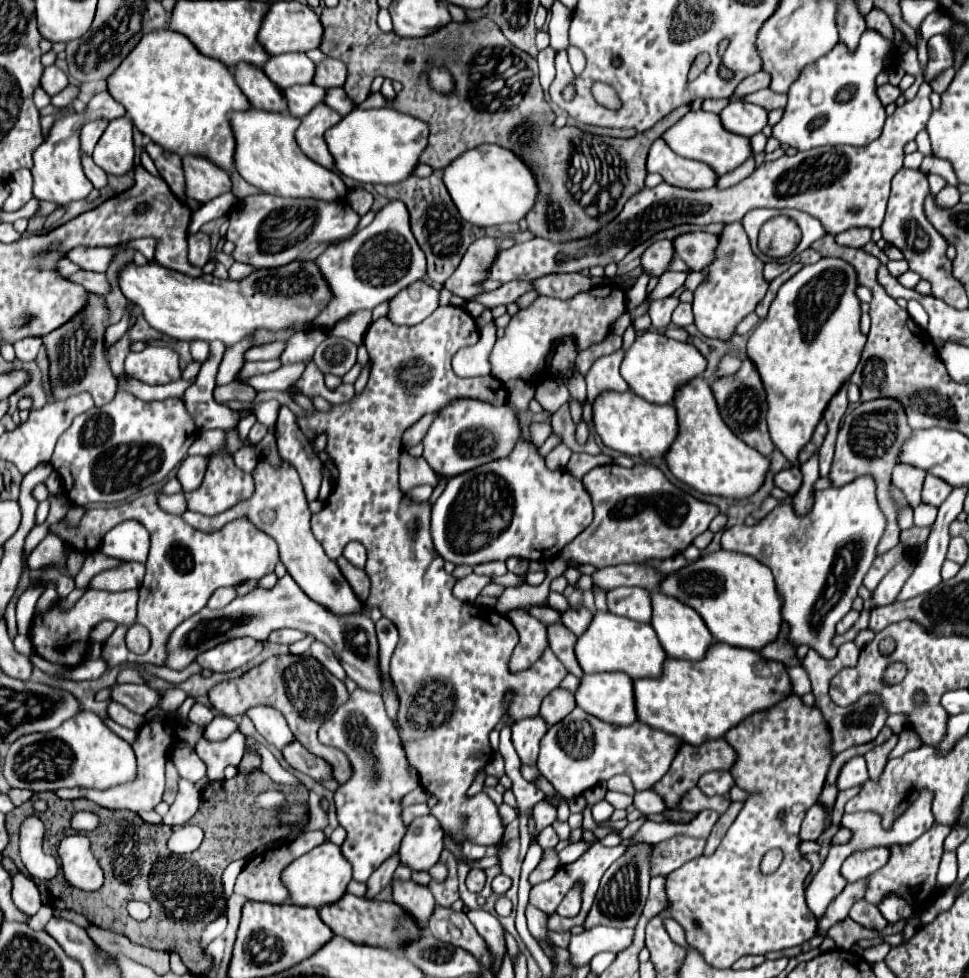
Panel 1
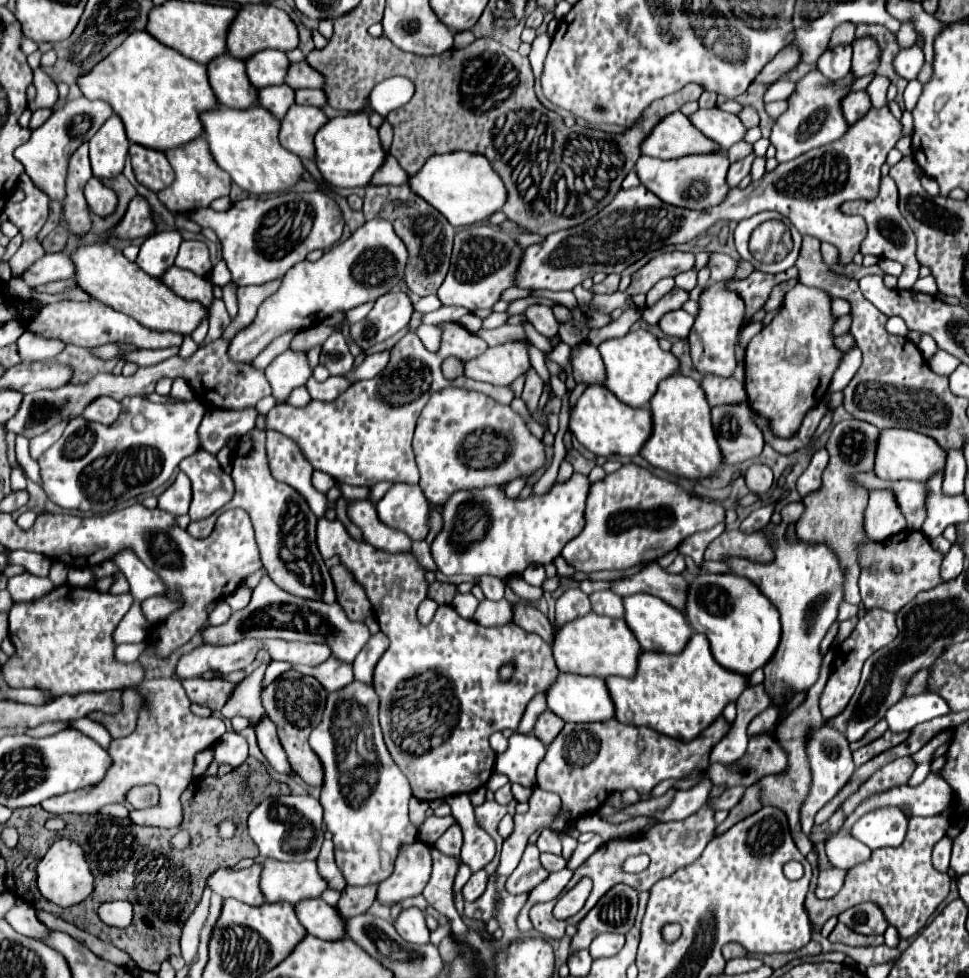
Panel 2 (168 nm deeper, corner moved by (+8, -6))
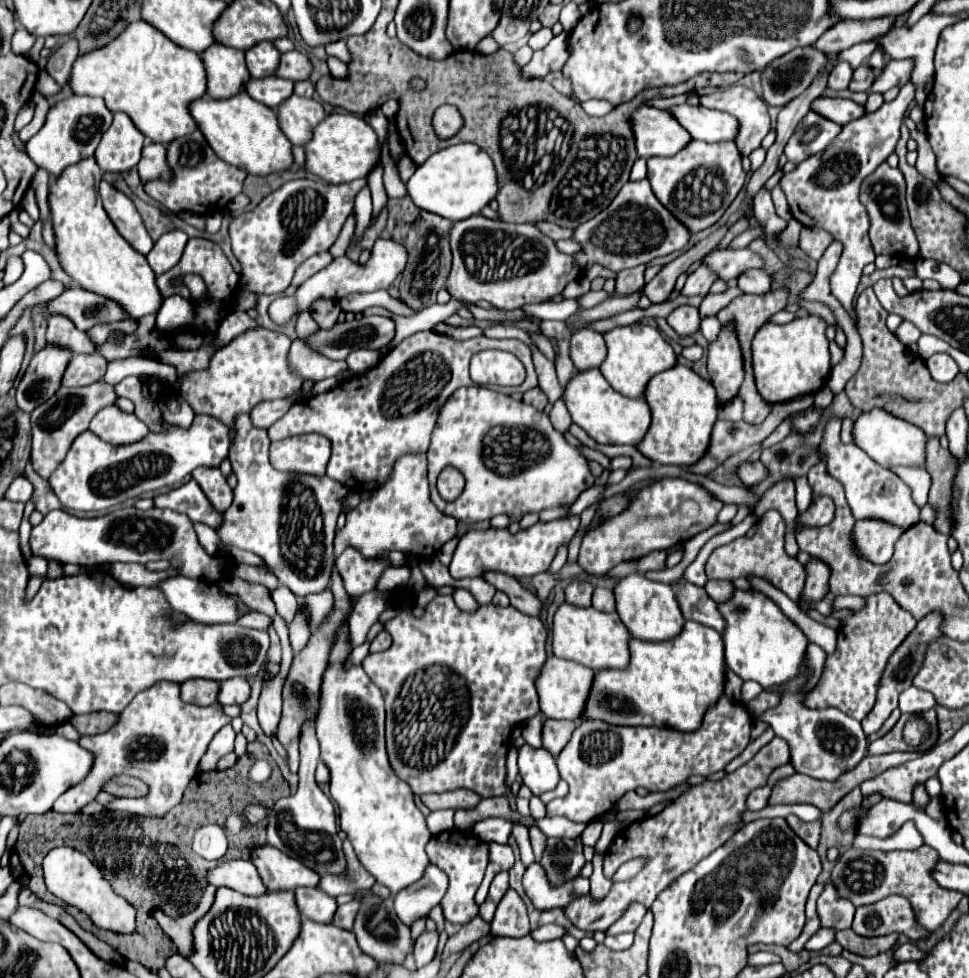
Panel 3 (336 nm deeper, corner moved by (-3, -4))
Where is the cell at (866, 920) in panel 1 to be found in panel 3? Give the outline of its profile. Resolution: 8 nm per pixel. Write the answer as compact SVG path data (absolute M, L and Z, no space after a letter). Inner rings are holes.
M890 895L878 903L864 905L856 909L854 933L860 937L882 937L890 933L904 933L912 941L922 941L930 935L912 911L908 899L900 895Z

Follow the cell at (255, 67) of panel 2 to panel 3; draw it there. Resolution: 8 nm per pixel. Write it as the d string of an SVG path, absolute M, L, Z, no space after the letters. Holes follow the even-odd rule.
M262 41L246 51L246 67L250 75L258 79L266 75L274 75L278 67L278 59L280 59L280 53L270 41Z

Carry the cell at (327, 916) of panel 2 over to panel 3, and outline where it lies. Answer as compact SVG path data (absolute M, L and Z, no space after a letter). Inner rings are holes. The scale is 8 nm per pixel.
M298 887L296 905L302 917L314 919L316 923L330 923L336 913L336 899L324 893L320 887Z

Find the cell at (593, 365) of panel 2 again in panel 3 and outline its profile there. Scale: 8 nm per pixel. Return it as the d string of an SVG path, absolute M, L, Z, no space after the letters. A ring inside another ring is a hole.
M582 329L572 333L570 359L578 371L600 367L604 357L606 357L606 345L602 333L592 329Z

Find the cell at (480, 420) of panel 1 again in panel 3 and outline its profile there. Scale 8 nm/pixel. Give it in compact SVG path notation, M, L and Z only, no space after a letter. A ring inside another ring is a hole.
M474 385L458 389L446 401L446 407L442 407L442 415L438 417L438 427L434 429L428 449L428 481L432 489L432 501L438 511L470 525L488 521L494 515L508 515L512 521L520 521L526 513L540 513L544 509L564 505L570 507L584 489L594 485L594 475L590 473L588 459L576 447L568 445L564 435L552 427L544 411L538 411L522 401L514 401L508 395ZM446 465L456 467L466 479L462 495L452 503L446 503L436 491L436 477Z

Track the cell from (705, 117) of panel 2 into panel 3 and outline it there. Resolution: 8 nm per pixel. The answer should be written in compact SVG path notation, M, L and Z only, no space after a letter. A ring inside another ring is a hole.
M674 105L666 109L688 133L692 139L716 143L734 139L734 131L738 131L738 121L724 111L706 109L702 105Z

